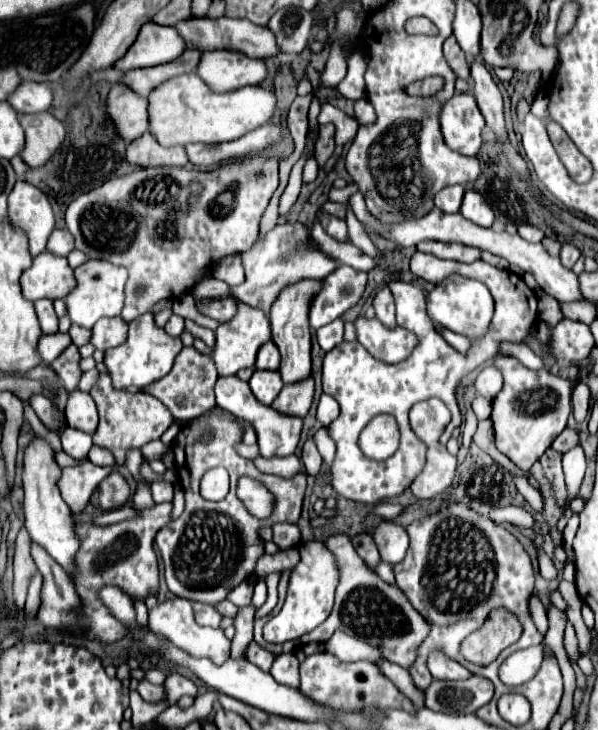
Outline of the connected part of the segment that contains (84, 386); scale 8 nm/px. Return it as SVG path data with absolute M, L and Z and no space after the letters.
M89 370L81 376L81 382L79 382L79 390L83 392L89 392L89 388L93 388L93 384L99 380L99 370Z

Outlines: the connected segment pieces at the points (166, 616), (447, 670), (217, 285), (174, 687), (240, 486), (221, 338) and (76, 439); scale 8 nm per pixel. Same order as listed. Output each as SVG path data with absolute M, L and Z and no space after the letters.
M173 598L167 600L163 604L159 604L157 608L153 608L149 612L149 628L157 634L163 634L167 640L171 640L175 646L179 646L181 650L189 652L191 656L197 658L209 658L213 660L213 664L221 666L225 660L229 660L229 648L231 648L231 640L225 638L223 630L215 628L215 630L207 630L201 628L195 620L193 620L193 608L191 602L185 598Z
M433 652L429 656L429 670L433 678L437 680L465 680L467 676L473 676L467 668L463 668L459 662L443 656L441 652Z
M205 278L193 288L192 296L197 301L214 296L225 296L225 292L229 292L229 286L225 282L217 280L217 278Z
M171 672L169 676L167 676L167 680L165 680L165 688L167 688L167 698L169 698L169 704L173 704L173 702L177 702L181 696L195 696L197 694L197 686L189 680L189 678L185 678L185 676L181 676L181 674L177 674L177 672Z
M243 478L241 482L237 482L237 498L241 498L247 510L257 518L267 518L273 512L275 498L259 480Z
M237 300L237 316L233 316L233 320L221 324L215 330L215 336L217 336L217 342L215 342L213 360L217 364L219 376L233 376L243 368L255 368L257 350L265 342L271 340L269 314L261 312L261 308L249 308L247 304L241 304L241 300Z
M67 426L67 428L61 432L61 444L63 444L63 450L65 450L71 458L81 460L83 456L87 456L89 448L93 446L93 440L91 440L89 434Z

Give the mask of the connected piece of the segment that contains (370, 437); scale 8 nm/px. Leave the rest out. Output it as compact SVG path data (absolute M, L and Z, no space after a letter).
M381 414L373 418L359 434L359 448L371 460L385 460L399 448L399 428L393 416Z

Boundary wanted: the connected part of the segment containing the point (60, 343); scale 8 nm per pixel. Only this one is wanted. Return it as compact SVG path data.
M51 334L51 336L41 336L41 342L39 342L39 354L41 358L51 364L55 358L59 358L59 354L71 344L71 336L69 334Z

